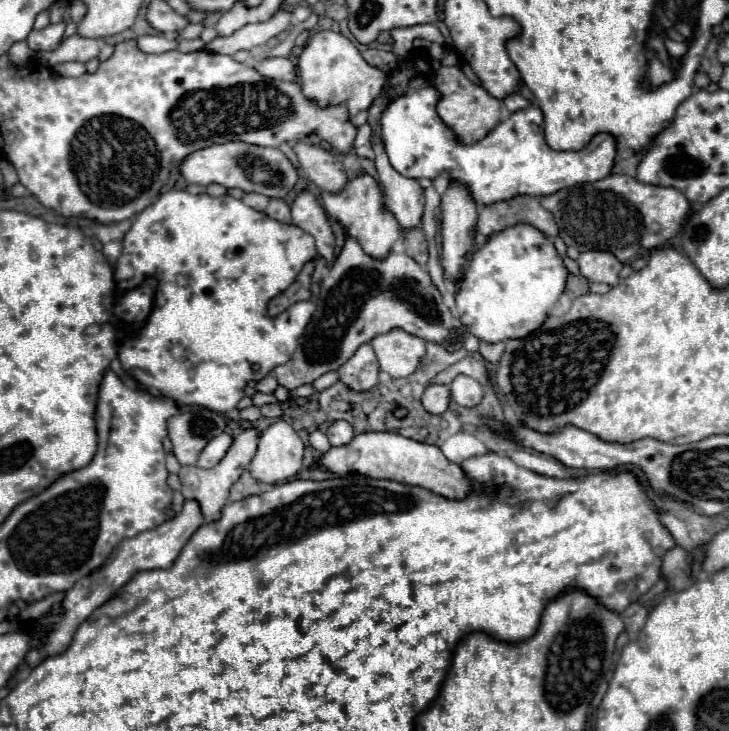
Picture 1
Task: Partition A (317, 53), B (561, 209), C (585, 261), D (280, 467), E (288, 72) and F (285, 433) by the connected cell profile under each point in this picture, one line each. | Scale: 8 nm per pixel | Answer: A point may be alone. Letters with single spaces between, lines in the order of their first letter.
A
B
C
D F
E

